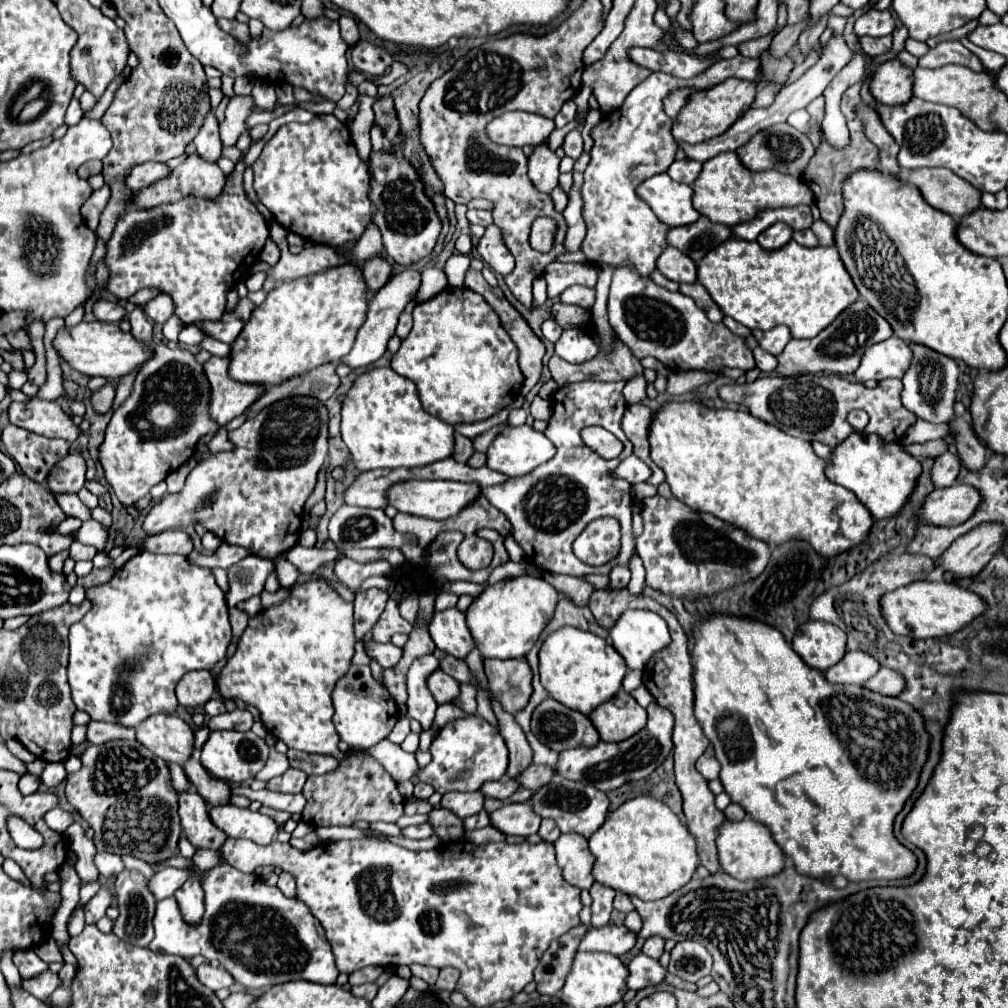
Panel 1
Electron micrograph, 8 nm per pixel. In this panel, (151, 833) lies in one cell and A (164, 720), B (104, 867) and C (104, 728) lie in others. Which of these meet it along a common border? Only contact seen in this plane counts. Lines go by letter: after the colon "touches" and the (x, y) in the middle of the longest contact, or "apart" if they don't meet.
A: touches (150, 751)
B: touches (110, 852)
C: touches (112, 739)

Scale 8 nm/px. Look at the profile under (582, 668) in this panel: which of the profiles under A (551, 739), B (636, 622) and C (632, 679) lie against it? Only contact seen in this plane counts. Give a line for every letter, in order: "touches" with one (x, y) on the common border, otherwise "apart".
A: touches (567, 706)
B: touches (619, 654)
C: touches (623, 678)

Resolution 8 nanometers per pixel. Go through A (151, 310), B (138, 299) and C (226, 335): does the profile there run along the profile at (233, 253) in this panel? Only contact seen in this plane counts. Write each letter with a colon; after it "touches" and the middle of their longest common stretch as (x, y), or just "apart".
A: touches (171, 299)
B: touches (145, 287)
C: touches (209, 319)

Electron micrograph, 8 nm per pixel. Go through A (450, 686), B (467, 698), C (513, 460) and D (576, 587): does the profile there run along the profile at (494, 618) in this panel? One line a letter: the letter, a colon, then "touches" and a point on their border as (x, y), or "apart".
A: apart
B: apart
C: apart
D: touches (552, 585)

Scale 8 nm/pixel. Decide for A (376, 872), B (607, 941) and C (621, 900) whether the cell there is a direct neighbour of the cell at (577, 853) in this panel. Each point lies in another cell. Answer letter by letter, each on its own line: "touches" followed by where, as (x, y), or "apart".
A: touches (560, 870)
B: apart
C: apart

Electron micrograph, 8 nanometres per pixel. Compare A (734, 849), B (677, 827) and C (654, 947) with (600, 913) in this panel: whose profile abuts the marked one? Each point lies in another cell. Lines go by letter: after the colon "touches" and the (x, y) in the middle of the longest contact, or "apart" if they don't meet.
A: apart
B: touches (607, 885)
C: apart

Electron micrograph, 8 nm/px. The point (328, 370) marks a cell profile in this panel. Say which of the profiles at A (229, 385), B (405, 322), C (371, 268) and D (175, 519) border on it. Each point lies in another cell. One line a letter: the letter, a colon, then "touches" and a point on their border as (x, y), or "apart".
A: touches (255, 400)
B: apart
C: apart
D: touches (285, 398)

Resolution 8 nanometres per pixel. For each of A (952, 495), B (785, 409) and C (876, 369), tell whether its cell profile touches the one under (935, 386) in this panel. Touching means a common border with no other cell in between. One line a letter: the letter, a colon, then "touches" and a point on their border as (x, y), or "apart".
A: apart
B: touches (902, 403)
C: touches (910, 361)

